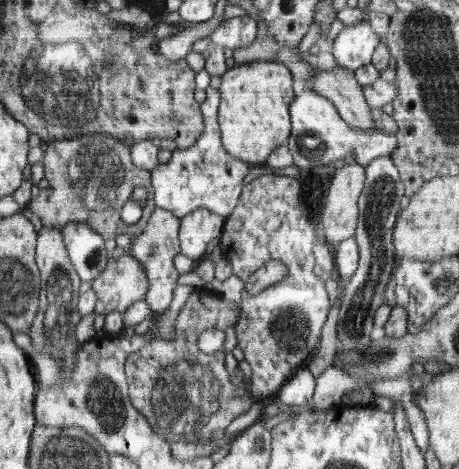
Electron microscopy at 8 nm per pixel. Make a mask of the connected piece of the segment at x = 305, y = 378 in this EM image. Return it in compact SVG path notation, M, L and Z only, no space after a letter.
M305 367L289 377L278 390L278 398L289 406L302 406L308 404L314 396L316 379Z

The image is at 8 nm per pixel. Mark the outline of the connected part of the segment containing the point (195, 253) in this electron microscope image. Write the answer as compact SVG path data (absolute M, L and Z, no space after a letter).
M198 209L183 216L179 229L180 254L191 258L195 262L204 259L206 248L214 238L220 238L225 224L225 218L208 209Z

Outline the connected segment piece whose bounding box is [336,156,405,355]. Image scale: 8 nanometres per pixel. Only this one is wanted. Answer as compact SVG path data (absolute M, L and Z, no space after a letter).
M376 156L365 166L365 183L358 198L359 215L355 233L359 263L356 272L348 279L338 316L337 340L342 352L358 350L364 354L370 348L370 334L374 327L376 309L385 301L384 291L395 269L393 229L400 212L400 200L405 195L404 181L395 168L391 156Z

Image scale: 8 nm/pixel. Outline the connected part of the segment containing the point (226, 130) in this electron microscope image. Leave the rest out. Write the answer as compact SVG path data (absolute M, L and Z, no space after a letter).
M274 60L237 64L221 76L217 120L223 148L233 158L250 166L264 165L273 151L286 144L291 134L289 107L295 98L292 77L285 65Z

